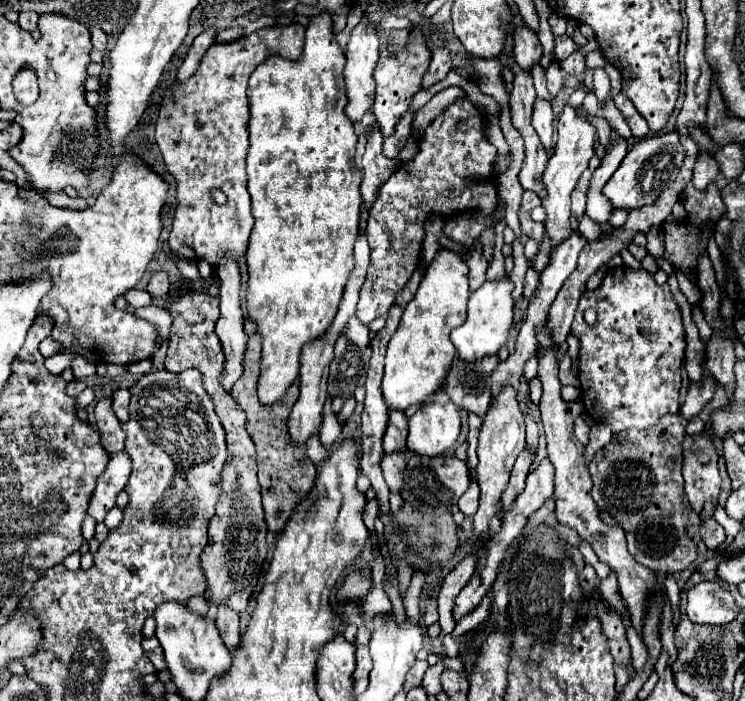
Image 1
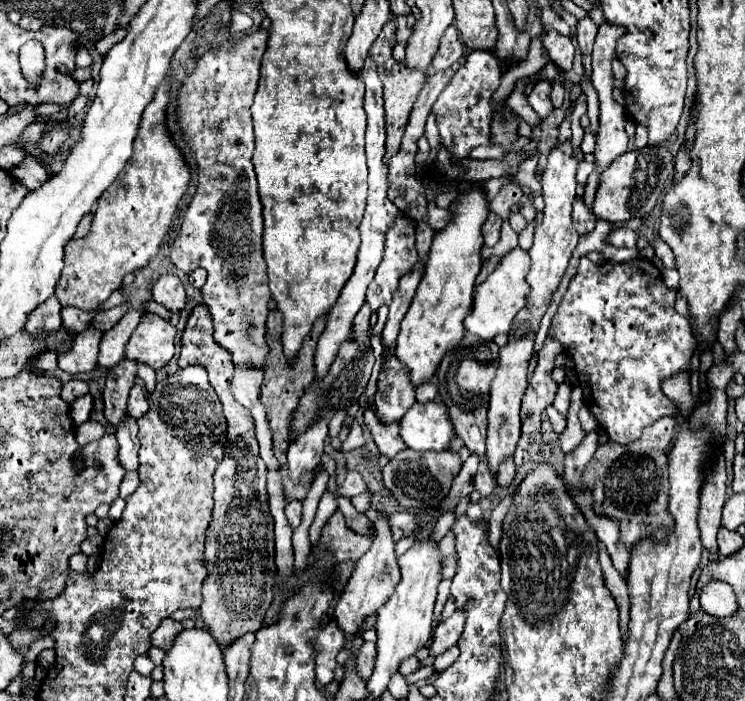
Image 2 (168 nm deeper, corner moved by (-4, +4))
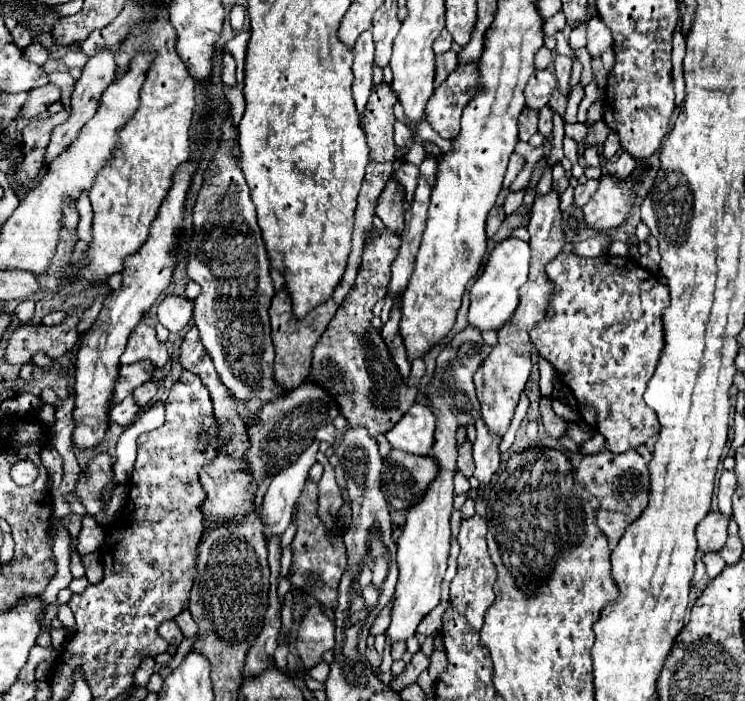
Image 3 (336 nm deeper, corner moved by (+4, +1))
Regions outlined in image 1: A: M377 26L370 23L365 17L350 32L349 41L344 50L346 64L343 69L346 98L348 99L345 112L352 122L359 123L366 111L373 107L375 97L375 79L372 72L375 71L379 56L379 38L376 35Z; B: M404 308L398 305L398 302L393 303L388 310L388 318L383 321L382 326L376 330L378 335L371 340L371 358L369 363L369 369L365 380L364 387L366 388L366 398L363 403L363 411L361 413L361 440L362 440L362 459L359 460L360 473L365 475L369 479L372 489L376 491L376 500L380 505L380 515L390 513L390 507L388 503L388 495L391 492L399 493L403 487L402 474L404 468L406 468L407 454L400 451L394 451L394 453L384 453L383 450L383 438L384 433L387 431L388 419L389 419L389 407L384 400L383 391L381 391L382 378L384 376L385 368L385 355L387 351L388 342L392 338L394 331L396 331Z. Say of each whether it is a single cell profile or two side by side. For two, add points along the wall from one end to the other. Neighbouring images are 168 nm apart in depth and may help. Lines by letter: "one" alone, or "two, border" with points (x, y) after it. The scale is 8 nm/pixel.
A: one
B: two, border (384, 453), (379, 460), (379, 467), (384, 482), (390, 490)

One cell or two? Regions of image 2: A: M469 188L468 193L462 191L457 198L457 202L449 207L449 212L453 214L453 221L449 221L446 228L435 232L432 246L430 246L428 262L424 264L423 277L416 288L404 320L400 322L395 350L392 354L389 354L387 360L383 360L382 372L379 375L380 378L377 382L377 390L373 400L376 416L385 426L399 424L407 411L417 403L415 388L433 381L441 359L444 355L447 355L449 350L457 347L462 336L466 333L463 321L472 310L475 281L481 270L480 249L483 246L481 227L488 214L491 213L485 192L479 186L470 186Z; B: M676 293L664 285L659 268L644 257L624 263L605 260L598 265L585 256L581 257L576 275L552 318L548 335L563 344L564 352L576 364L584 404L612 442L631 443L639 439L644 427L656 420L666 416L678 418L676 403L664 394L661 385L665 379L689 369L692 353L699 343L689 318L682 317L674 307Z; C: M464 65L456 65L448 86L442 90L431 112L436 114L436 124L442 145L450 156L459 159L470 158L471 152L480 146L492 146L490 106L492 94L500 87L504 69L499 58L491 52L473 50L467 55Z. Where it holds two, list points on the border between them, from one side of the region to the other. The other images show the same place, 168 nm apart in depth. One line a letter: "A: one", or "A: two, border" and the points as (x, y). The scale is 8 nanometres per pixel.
A: two, border (394, 351), (394, 357), (407, 371), (408, 380), (415, 387)
B: one
C: one

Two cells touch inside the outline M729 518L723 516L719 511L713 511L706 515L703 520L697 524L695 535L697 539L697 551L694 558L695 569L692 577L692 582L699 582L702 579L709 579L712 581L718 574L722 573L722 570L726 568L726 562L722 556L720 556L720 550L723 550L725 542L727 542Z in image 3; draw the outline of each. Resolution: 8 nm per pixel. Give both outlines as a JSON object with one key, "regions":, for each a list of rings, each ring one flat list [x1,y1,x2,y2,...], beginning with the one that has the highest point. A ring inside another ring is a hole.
{"regions":[[[713,511,706,515,697,524,695,535,697,539,697,551,694,558,695,569,692,582,706,578,706,565,703,556,709,553,719,553,727,542,729,518,723,516,719,511]],[[709,553,703,556,704,564,706,565,706,578,712,581,722,570,726,568,726,562,719,553]]]}

